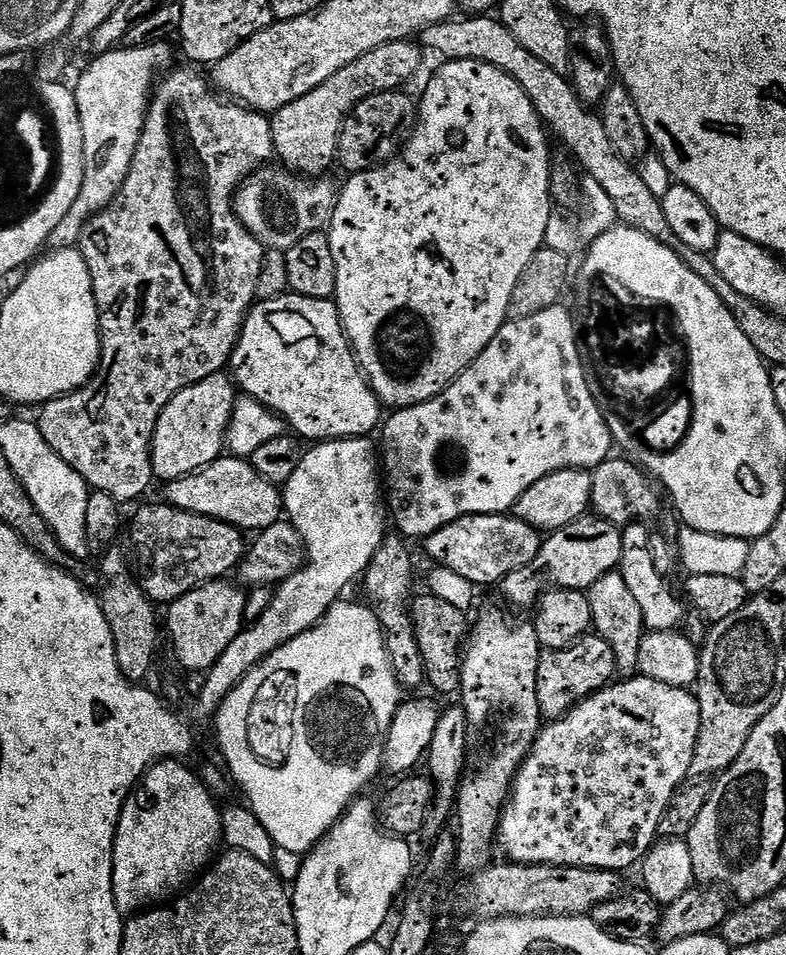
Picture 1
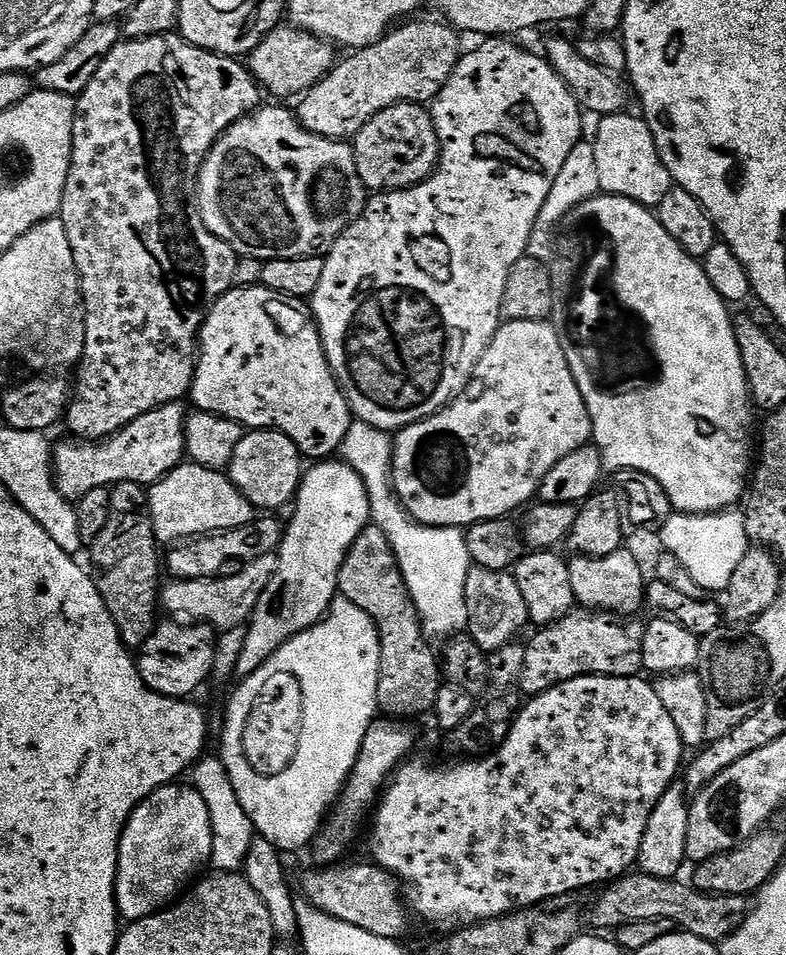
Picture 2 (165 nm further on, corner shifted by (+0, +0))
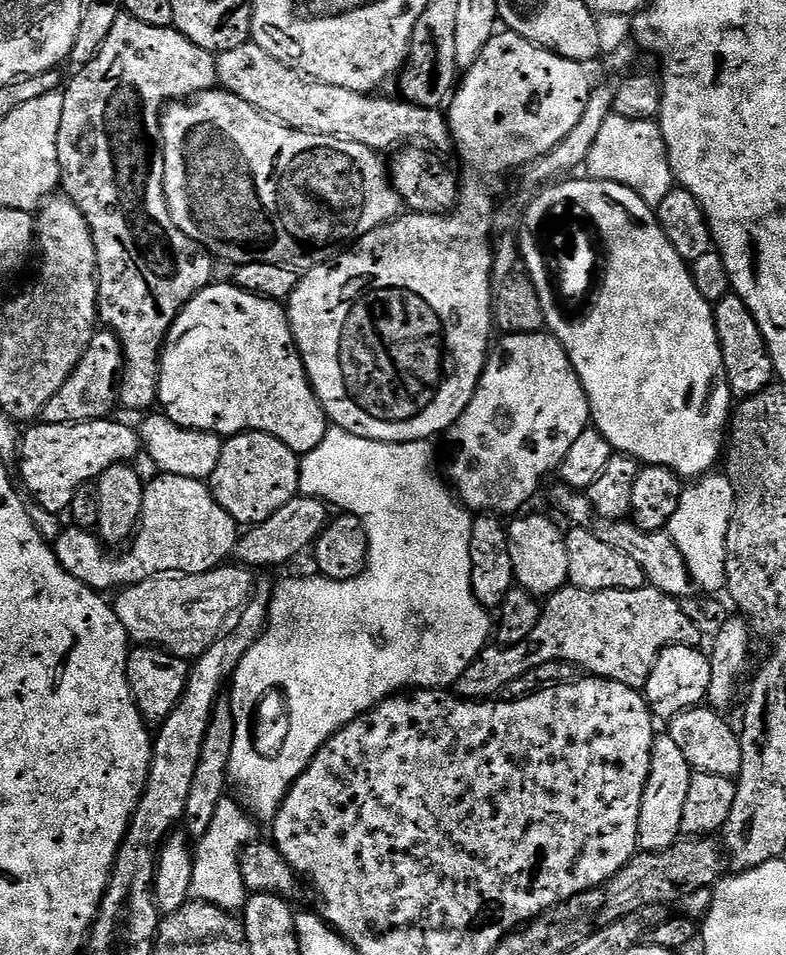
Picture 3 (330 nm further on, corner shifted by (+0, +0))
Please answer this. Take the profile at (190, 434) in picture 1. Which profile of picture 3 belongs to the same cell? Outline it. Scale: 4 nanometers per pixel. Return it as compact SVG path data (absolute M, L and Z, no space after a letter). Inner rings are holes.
M116 418L87 420L81 424L36 422L29 428L32 429L23 433L20 442L20 476L33 496L31 499L52 513L67 513L80 487L95 481L112 464L135 461L135 456L142 452L139 431L128 424L119 424Z

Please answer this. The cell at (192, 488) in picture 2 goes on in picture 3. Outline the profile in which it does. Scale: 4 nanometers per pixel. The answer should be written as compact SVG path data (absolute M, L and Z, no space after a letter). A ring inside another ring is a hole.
M156 474L153 480L147 481L144 489L144 501L140 511L138 531L131 541L130 547L121 556L111 556L105 545L95 535L89 534L83 528L68 526L54 541L54 551L58 562L78 582L95 588L97 592L107 593L107 588L123 590L142 582L151 576L161 574L202 574L219 568L225 563L227 556L231 557L236 551L238 525L236 520L222 510L220 503L212 497L212 489L205 481L181 476Z

